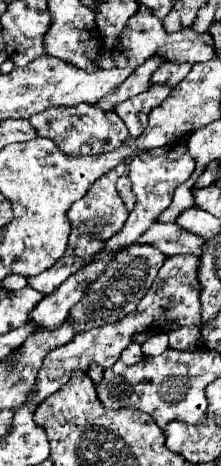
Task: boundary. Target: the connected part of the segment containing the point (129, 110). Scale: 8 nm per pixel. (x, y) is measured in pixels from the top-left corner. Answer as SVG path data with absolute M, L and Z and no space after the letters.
M151 86L149 90L145 90L143 94L137 94L135 98L129 98L121 104L115 106L115 114L125 122L125 126L129 128L129 134L133 138L139 138L139 134L143 134L143 130L147 128L147 116L149 112L159 106L167 96L169 96L171 88L169 86Z

